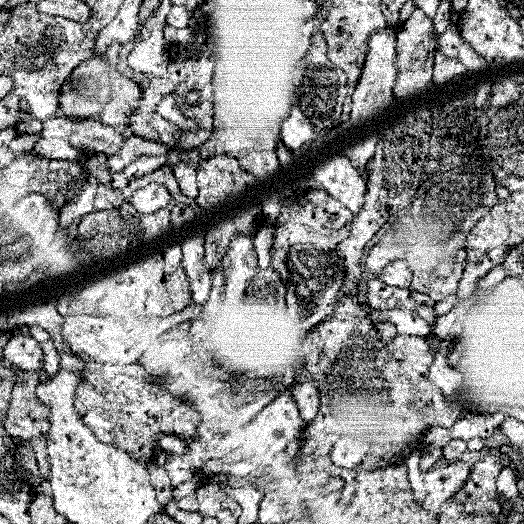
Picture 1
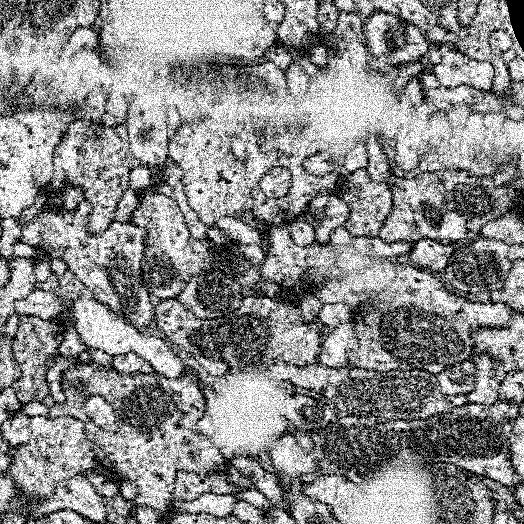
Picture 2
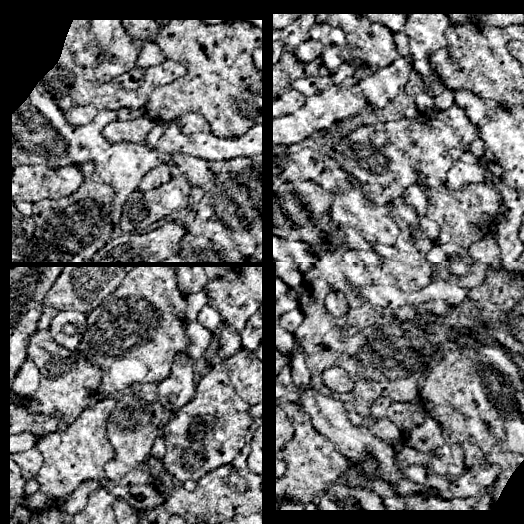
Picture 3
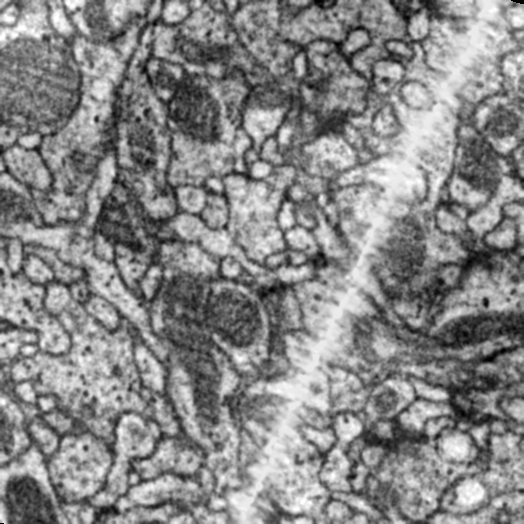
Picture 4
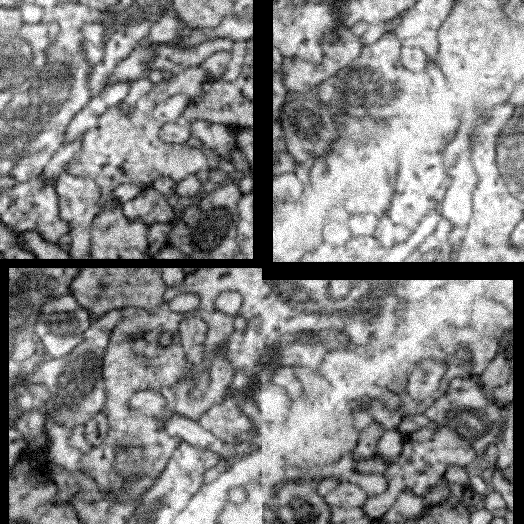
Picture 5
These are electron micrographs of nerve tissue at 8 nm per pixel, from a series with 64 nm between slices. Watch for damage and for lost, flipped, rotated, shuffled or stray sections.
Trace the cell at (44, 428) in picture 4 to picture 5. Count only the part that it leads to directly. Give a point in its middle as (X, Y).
(158, 234)

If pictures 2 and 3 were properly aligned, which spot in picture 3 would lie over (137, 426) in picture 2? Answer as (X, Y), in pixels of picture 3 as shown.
(241, 72)

